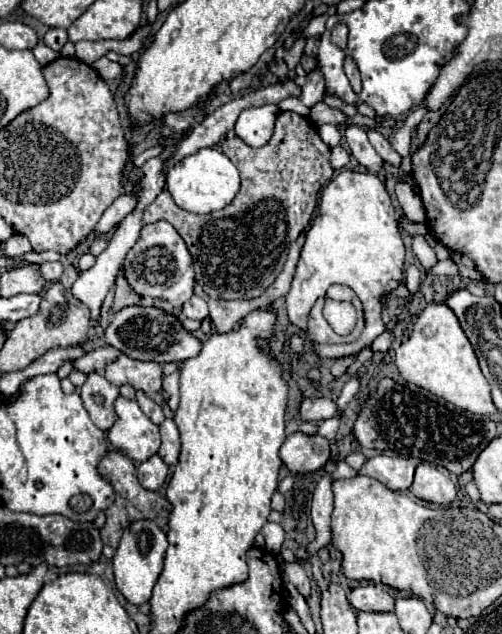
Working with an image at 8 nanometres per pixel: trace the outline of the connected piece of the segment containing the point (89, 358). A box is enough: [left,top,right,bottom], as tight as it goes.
[73,346,121,374]

